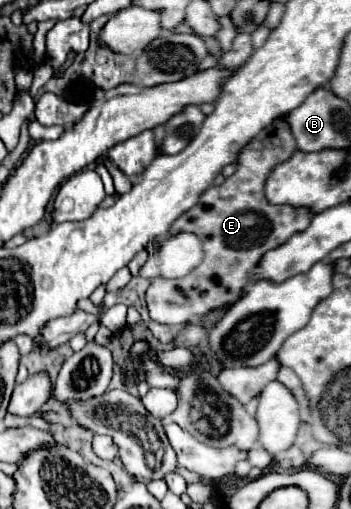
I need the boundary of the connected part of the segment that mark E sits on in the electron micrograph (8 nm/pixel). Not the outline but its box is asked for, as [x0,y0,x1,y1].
[147,120,313,324]

